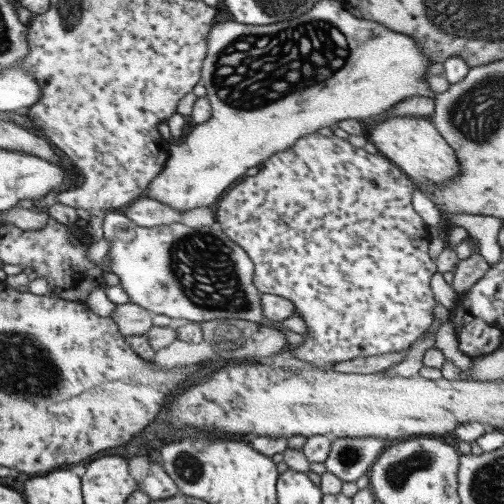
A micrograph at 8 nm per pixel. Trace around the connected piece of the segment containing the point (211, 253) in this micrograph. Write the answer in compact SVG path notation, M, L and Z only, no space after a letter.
M115 210L106 213L103 236L112 242L112 249L108 253L112 258L112 264L109 267L111 272L120 278L118 286L122 286L128 293L130 303L143 306L153 315L163 314L170 318L186 318L190 323L224 318L257 323L267 320L262 310L261 293L253 283L254 263L248 253L228 238L219 226L190 228L181 223L174 223L144 228Z

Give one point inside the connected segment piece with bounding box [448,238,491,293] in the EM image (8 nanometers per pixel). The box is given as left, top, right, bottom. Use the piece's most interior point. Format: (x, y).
(468, 272)

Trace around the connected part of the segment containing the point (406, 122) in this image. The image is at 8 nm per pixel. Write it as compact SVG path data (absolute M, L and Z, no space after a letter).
M395 117L382 121L369 129L367 138L380 154L396 164L414 183L441 186L447 180L453 180L461 172L454 150L444 141L429 118Z

